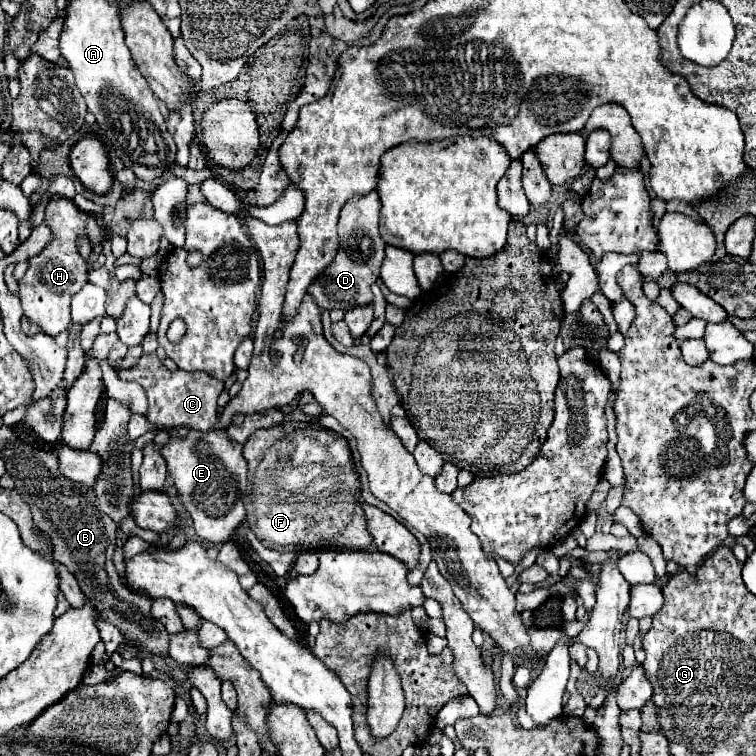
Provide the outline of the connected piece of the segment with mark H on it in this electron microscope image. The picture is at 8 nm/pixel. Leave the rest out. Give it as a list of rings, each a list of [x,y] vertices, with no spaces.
[[[52,198],[46,204],[44,224],[52,232],[52,240],[44,246],[44,250],[28,260],[28,270],[22,280],[18,280],[18,292],[24,316],[42,328],[42,332],[50,336],[58,336],[60,332],[72,326],[70,318],[70,298],[88,282],[88,266],[78,254],[78,236],[88,236],[86,232],[88,214],[74,206],[72,200]]]

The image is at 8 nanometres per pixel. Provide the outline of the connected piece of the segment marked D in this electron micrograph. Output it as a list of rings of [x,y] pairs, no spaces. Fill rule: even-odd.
[[[372,190],[364,196],[350,198],[344,204],[340,222],[338,222],[338,234],[340,234],[338,254],[332,260],[332,264],[328,268],[324,268],[322,274],[318,274],[316,280],[308,286],[308,292],[312,294],[312,298],[318,302],[318,306],[322,310],[340,308],[340,310],[348,312],[356,306],[372,304],[370,286],[378,280],[380,266],[386,256],[384,254],[386,244],[380,238],[380,230],[378,230],[378,216],[380,216],[380,196],[376,190]]]

